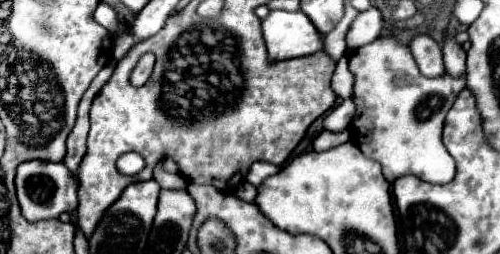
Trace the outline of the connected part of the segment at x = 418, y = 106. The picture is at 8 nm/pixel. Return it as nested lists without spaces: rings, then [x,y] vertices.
[[[391,35],[379,37],[373,43],[359,47],[357,51],[353,51],[349,61],[349,69],[355,75],[353,101],[357,105],[351,129],[355,131],[353,141],[357,141],[363,155],[381,163],[383,175],[389,183],[403,175],[415,175],[427,183],[449,183],[455,177],[455,161],[441,143],[441,129],[445,115],[451,109],[451,103],[455,101],[457,93],[465,87],[465,73],[459,77],[443,73],[435,79],[421,75],[409,47],[399,43]]]

